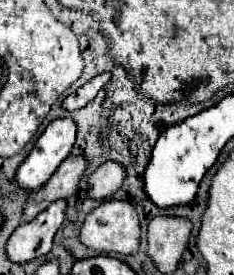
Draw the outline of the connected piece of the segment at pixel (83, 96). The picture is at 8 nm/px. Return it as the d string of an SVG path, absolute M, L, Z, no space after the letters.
M110 72L98 74L96 78L92 78L90 82L86 82L82 88L78 88L78 92L70 94L70 96L64 100L62 108L68 110L68 112L78 110L78 108L84 108L84 106L86 106L86 104L96 96L96 94L98 94L98 90L100 90L108 80L110 80Z

